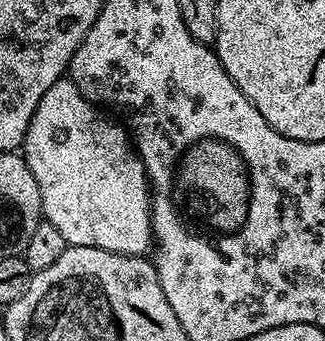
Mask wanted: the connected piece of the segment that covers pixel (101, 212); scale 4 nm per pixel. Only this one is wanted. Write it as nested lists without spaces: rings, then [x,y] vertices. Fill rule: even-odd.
[[[69,78],[57,80],[44,90],[44,98],[40,98],[36,114],[28,122],[20,152],[26,158],[28,170],[32,170],[32,178],[36,178],[43,217],[64,234],[67,245],[92,246],[125,256],[146,256],[154,239],[150,225],[150,180],[125,127],[118,122],[113,124],[105,114],[86,100]]]

